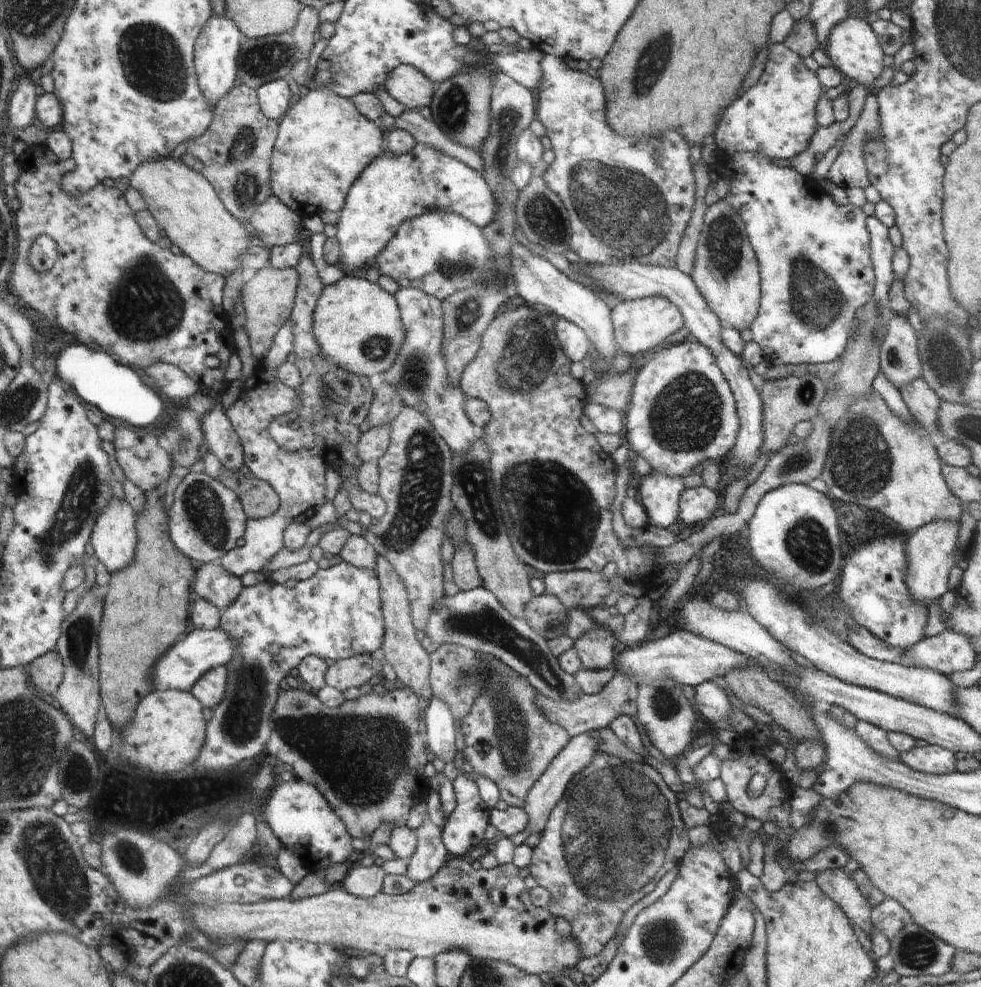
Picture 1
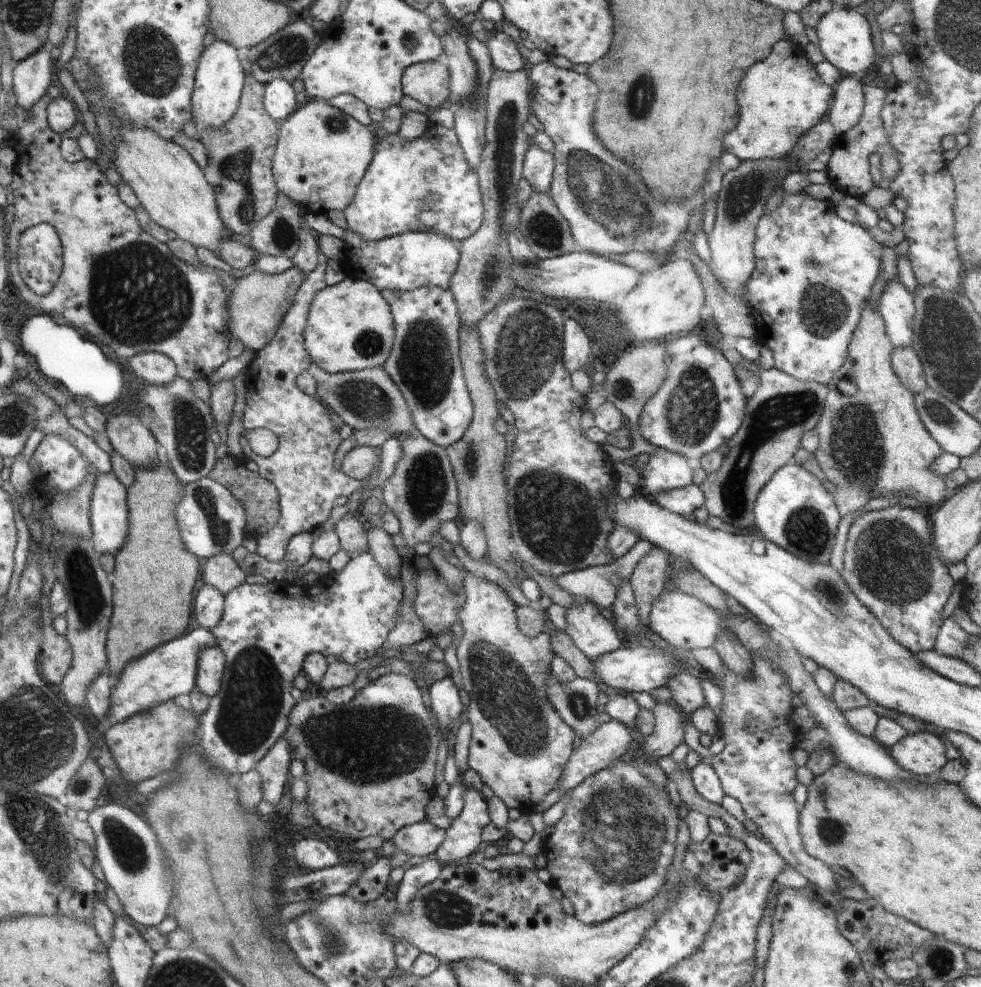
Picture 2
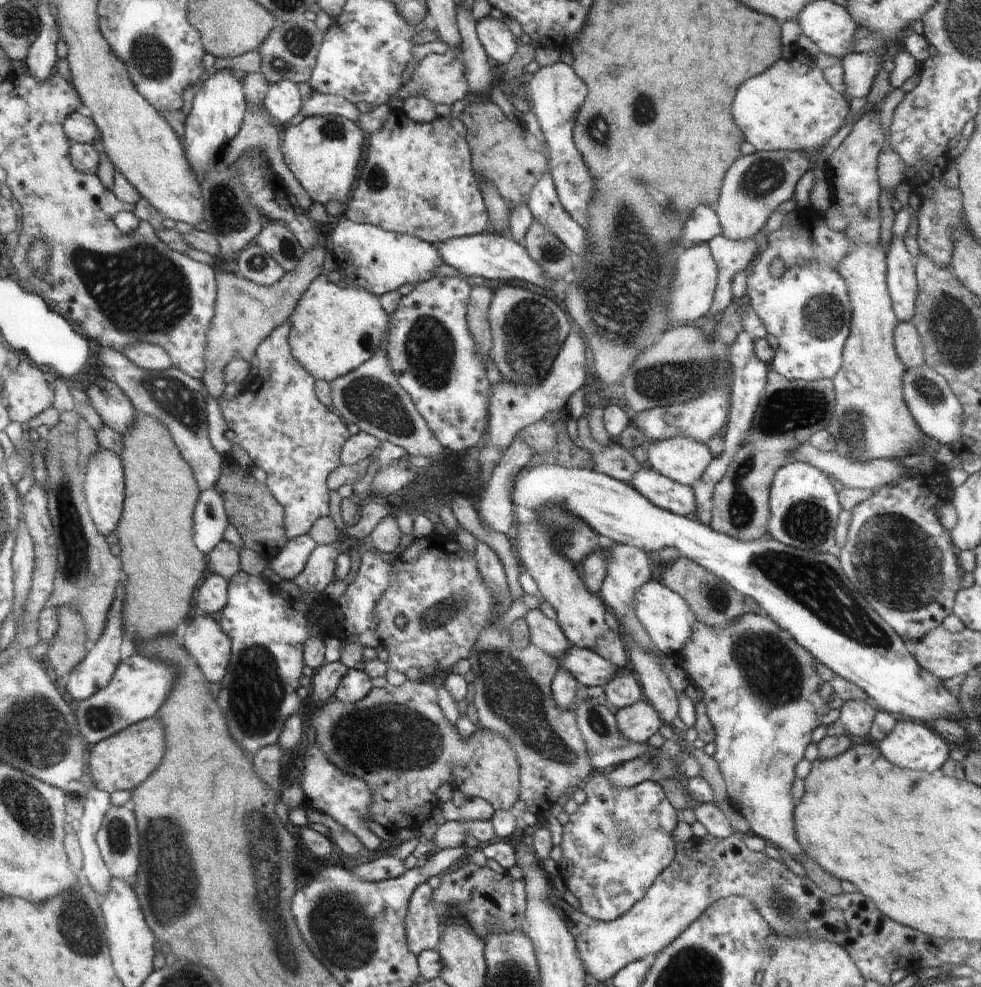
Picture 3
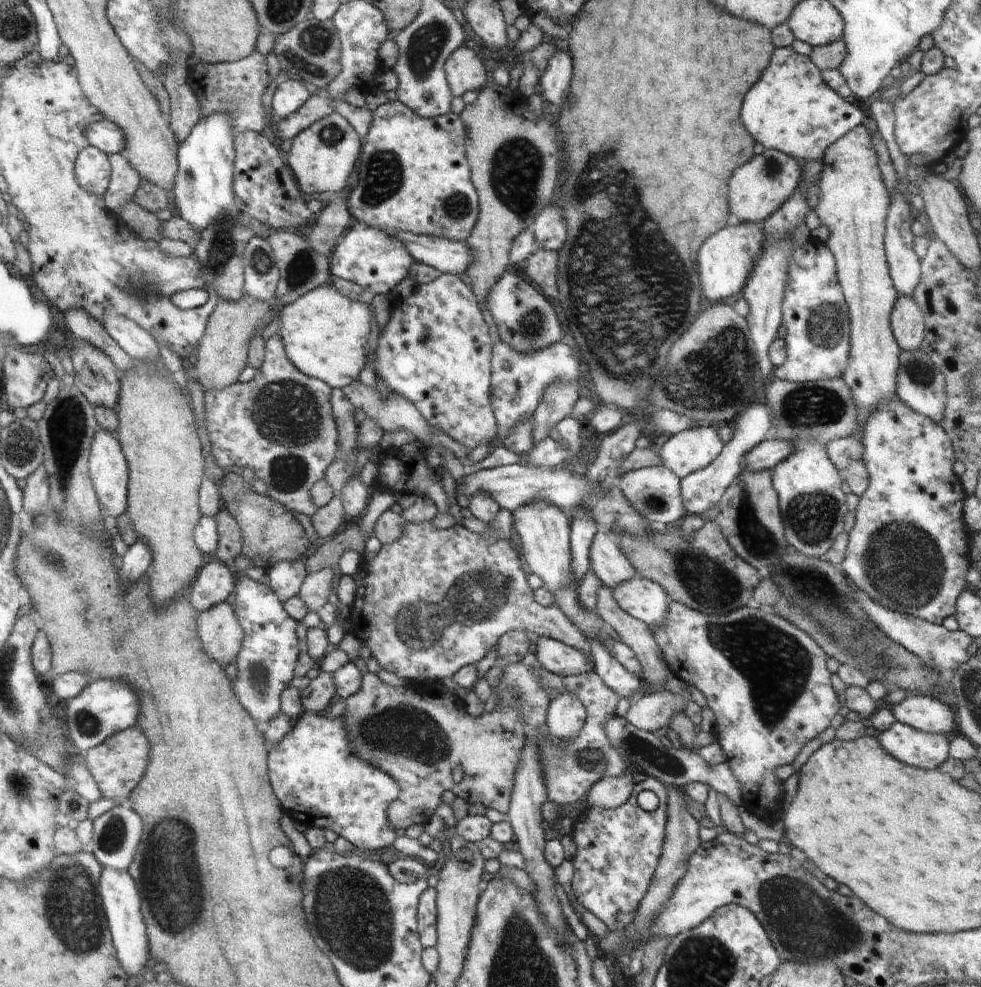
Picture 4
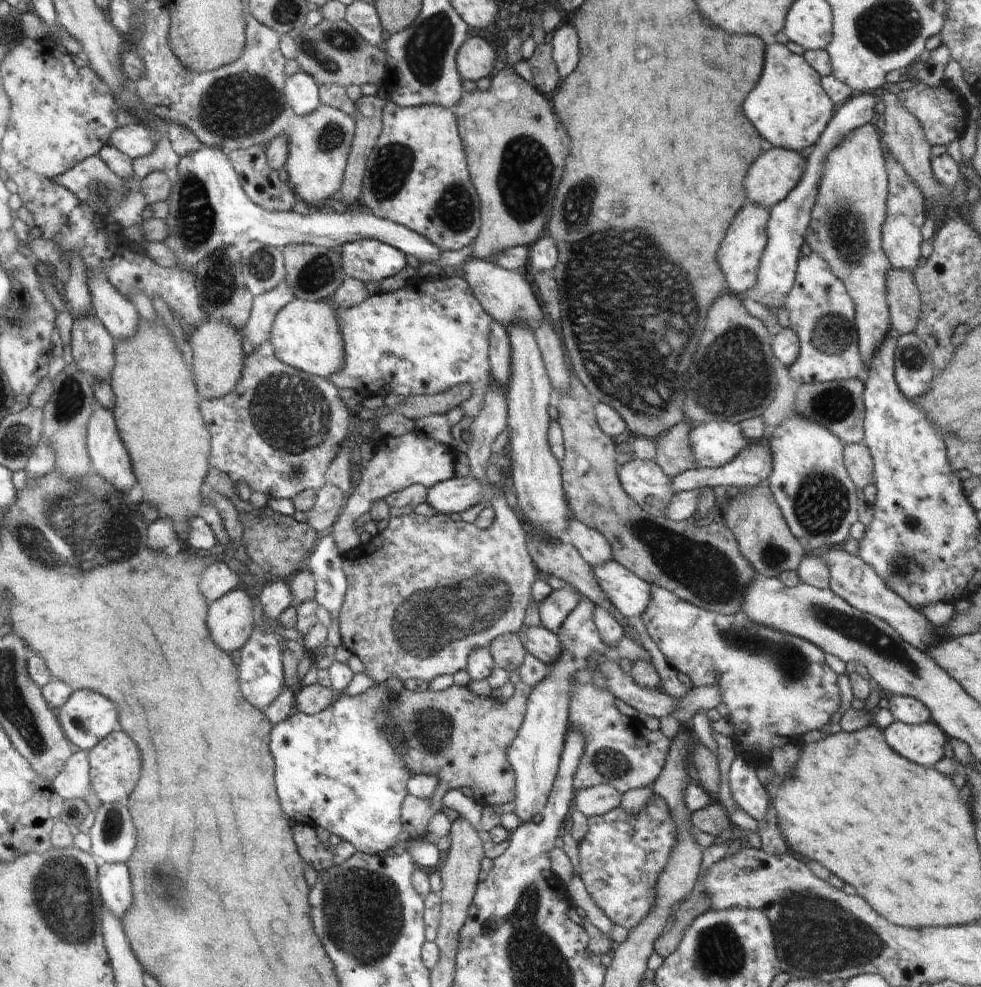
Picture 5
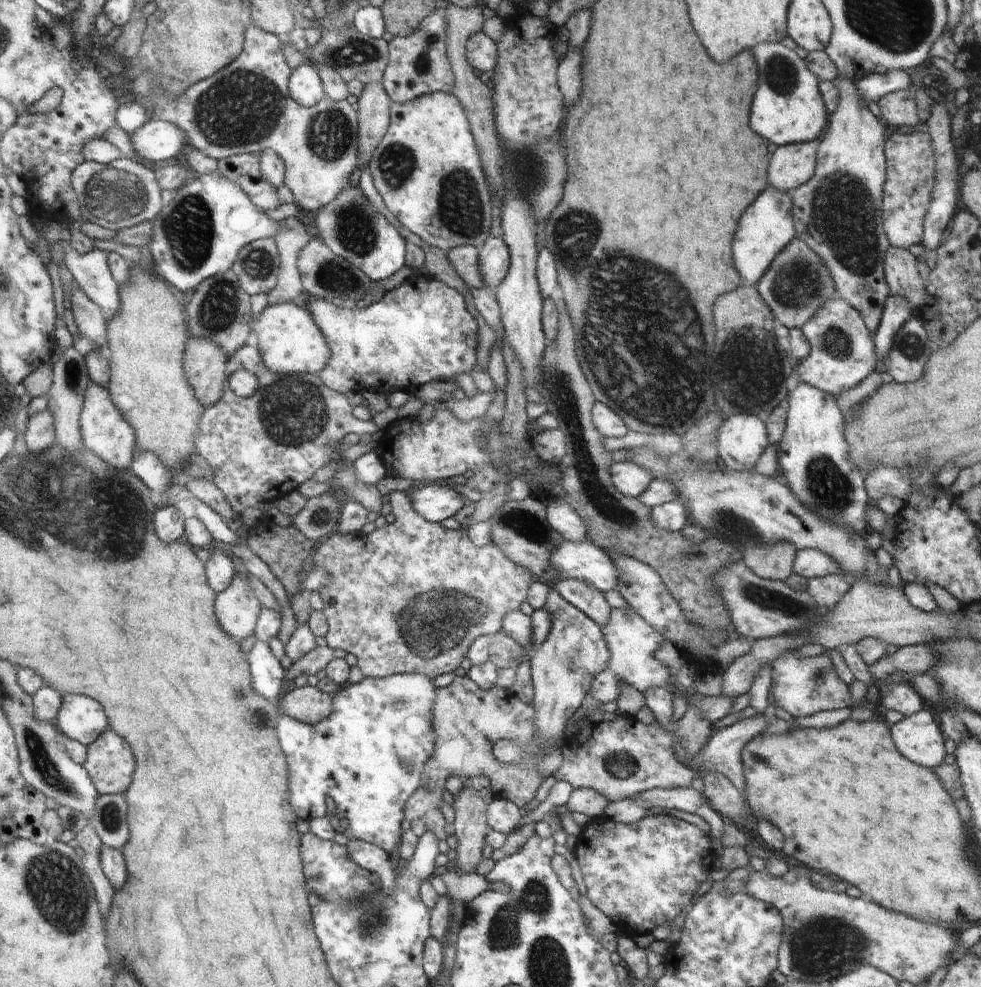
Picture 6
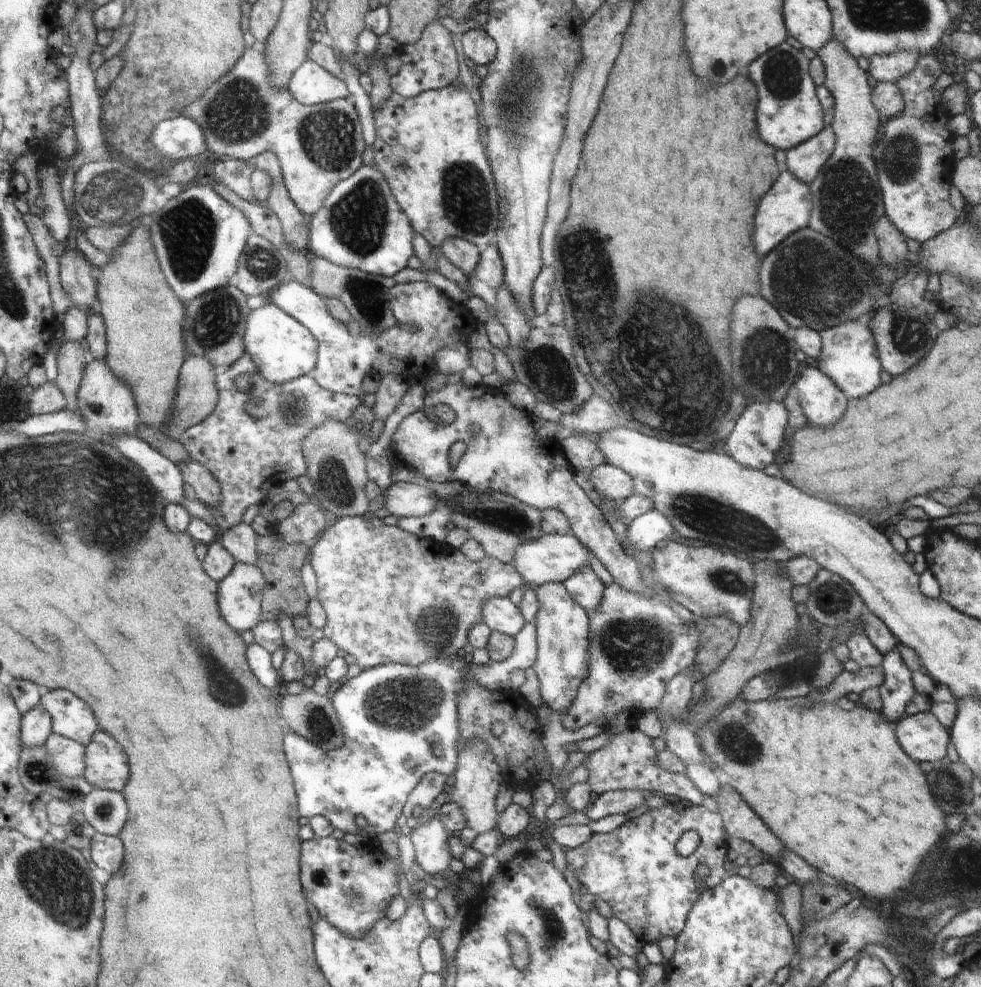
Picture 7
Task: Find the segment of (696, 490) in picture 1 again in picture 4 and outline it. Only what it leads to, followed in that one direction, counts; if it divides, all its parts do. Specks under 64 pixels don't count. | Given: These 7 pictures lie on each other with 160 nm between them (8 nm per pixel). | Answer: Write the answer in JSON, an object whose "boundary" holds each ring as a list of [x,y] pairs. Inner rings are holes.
{"boundary":[[[663,465],[634,469],[618,477],[618,486],[634,510],[658,527],[671,527],[685,518],[681,480]]]}

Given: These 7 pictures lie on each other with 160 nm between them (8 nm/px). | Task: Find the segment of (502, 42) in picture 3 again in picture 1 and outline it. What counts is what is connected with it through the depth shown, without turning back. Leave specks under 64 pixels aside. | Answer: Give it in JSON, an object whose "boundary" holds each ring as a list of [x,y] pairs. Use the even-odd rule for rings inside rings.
{"boundary":[[[515,46],[511,51],[498,53],[496,57],[497,68],[512,80],[535,92],[541,77],[541,56],[539,56],[540,53],[537,53],[538,50],[535,51]]]}

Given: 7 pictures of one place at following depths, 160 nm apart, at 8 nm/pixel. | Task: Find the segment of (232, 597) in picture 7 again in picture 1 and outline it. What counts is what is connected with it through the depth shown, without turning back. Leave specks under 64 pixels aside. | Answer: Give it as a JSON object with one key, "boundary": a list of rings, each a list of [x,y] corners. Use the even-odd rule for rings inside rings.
{"boundary":[[[216,666],[207,670],[198,681],[195,682],[191,693],[203,702],[205,707],[213,709],[222,702],[227,692],[228,670],[226,666]]]}

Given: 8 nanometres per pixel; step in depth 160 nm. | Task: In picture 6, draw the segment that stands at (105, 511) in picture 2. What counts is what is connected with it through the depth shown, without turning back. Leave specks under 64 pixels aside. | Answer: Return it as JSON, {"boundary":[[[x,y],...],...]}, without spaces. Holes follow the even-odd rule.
{"boundary":[[[96,383],[87,386],[85,402],[82,410],[81,430],[83,435],[83,446],[97,454],[104,462],[110,462],[114,468],[128,468],[132,465],[134,456],[135,430],[116,408],[108,390]]]}

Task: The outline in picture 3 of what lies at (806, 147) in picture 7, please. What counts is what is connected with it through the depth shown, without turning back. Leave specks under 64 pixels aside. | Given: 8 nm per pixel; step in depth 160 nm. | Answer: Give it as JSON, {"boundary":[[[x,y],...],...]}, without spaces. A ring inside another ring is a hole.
{"boundary":[[[756,151],[742,155],[726,172],[715,213],[723,236],[733,241],[747,241],[766,224],[770,214],[786,200],[794,199],[795,186],[802,175],[812,167],[814,155],[800,151]]]}

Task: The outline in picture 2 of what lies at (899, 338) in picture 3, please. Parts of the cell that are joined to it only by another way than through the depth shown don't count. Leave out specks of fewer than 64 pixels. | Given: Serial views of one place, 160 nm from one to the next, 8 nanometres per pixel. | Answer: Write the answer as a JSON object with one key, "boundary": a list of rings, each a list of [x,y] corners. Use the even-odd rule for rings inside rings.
{"boundary":[[[913,345],[893,349],[891,365],[902,384],[913,394],[919,393],[927,386],[925,374]]]}

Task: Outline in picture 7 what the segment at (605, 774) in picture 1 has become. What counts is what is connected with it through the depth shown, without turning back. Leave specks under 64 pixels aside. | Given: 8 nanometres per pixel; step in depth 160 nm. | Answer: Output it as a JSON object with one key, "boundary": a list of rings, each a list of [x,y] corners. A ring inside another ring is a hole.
{"boundary":[[[666,798],[663,806],[650,807],[641,816],[628,819],[622,826],[609,833],[593,833],[591,839],[585,845],[565,852],[567,868],[574,872],[580,884],[587,888],[589,897],[593,900],[602,898],[612,908],[613,916],[625,922],[635,934],[635,937],[644,945],[658,943],[664,936],[677,937],[686,926],[686,919],[692,905],[698,900],[701,886],[714,888],[724,878],[729,876],[725,861],[728,860],[729,837],[723,825],[720,813],[713,813],[702,805],[689,804],[676,810],[675,803],[681,803],[675,799]],[[688,830],[696,830],[700,837],[700,843],[694,852],[687,858],[681,858],[676,854],[675,848],[680,836]],[[703,869],[708,874],[703,882],[698,885],[695,874]]]}

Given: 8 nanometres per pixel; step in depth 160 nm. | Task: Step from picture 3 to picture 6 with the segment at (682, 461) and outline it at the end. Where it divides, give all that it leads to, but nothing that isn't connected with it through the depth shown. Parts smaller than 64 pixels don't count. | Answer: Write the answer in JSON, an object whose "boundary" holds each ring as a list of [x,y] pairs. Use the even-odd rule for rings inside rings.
{"boundary":[[[736,414],[724,419],[717,431],[717,454],[720,464],[733,471],[752,471],[769,446],[767,426],[760,416]]]}

